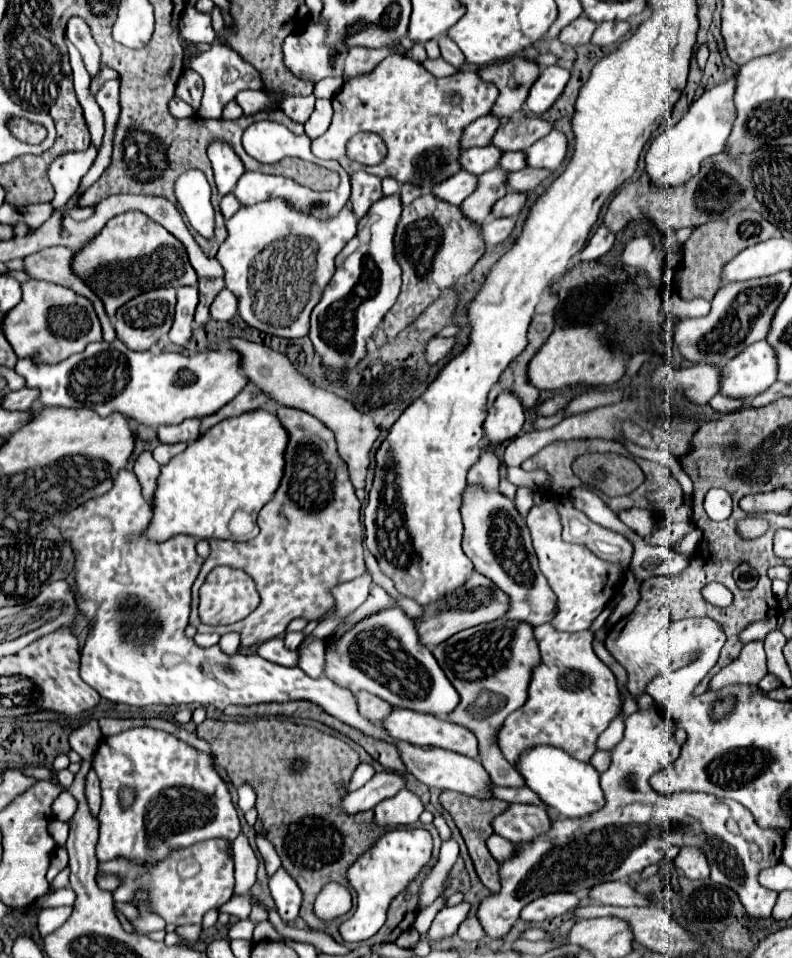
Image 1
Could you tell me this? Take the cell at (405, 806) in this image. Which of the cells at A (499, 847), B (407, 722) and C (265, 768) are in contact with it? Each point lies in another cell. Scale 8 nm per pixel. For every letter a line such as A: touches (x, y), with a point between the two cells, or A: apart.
A: apart
B: apart
C: touches (372, 820)

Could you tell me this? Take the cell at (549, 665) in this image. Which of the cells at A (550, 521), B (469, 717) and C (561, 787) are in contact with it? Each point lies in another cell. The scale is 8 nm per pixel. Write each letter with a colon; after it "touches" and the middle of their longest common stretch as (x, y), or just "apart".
A: touches (566, 631)
B: touches (522, 704)
C: touches (553, 746)

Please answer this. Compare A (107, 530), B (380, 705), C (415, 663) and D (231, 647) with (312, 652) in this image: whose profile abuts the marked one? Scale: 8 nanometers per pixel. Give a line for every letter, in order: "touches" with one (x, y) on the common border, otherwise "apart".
A: touches (308, 674)
B: apart
C: touches (325, 661)
D: apart

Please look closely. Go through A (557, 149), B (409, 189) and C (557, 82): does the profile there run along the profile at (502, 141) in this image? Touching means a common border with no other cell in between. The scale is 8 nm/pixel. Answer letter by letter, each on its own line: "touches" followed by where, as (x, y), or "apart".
A: touches (537, 139)
B: apart
C: touches (535, 115)

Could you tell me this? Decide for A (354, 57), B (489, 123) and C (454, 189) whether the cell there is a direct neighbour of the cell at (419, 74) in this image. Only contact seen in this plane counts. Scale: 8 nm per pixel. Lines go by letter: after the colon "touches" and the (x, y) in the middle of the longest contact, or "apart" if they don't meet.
A: touches (372, 70)
B: touches (464, 128)
C: touches (443, 179)

